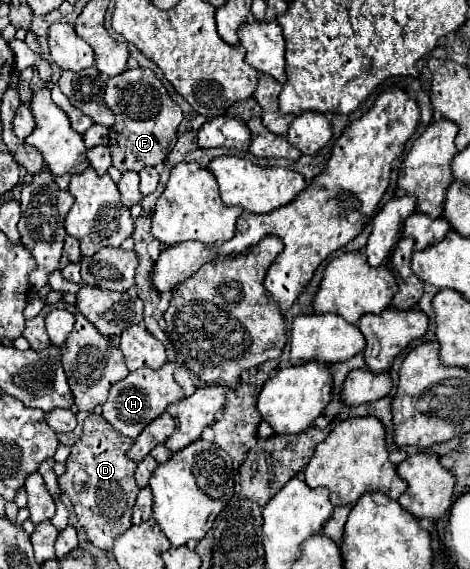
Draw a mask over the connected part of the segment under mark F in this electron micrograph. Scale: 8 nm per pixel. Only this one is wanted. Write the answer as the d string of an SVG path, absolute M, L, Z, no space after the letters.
M135 68L109 78L105 104L115 112L115 124L109 128L109 144L113 146L109 148L113 154L113 166L119 172L139 172L145 166L157 166L165 160L167 152L173 150L173 144L177 140L177 126L183 120L183 112L169 98L165 86L153 70Z

